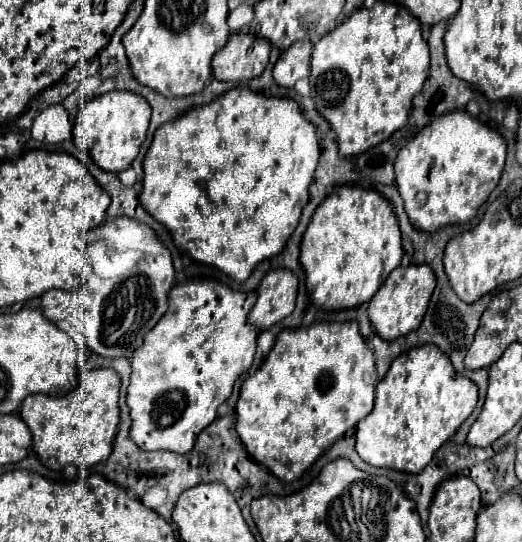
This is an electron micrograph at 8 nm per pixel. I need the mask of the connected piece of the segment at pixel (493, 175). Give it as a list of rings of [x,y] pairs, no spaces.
[[[466,111],[438,115],[400,149],[394,161],[396,187],[410,223],[420,231],[434,233],[440,227],[470,221],[498,185],[504,159],[506,141],[498,131],[480,123]]]

